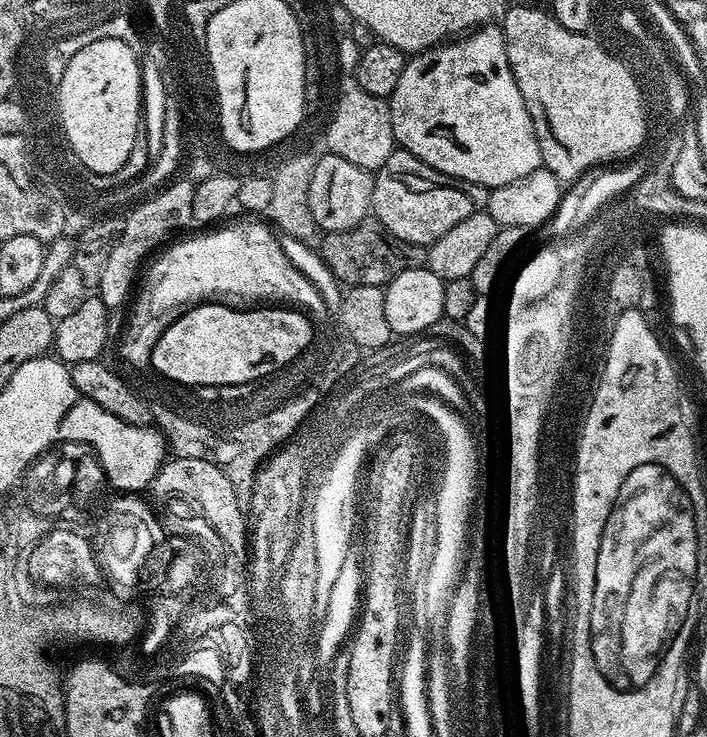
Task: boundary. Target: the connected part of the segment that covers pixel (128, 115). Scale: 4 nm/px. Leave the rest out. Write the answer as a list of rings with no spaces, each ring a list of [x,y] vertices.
[[[102,37],[98,42],[83,47],[62,76],[61,91],[64,103],[64,123],[66,134],[72,136],[72,146],[80,151],[80,156],[88,159],[88,164],[99,168],[109,168],[119,164],[121,167],[130,158],[131,151],[138,147],[138,137],[142,132],[142,93],[141,93],[141,61],[132,53],[127,39]]]

